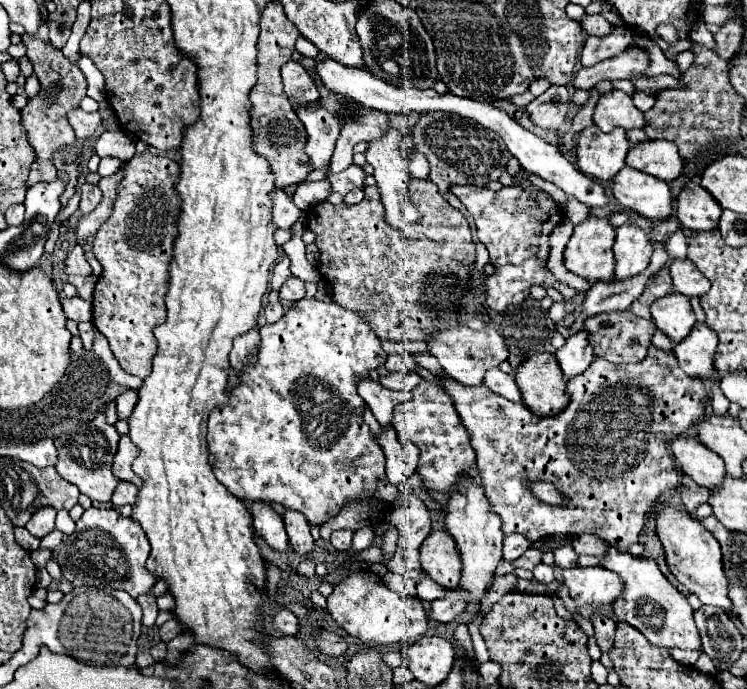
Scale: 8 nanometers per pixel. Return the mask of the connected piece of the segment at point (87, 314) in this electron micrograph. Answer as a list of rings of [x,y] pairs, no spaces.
[[[78,296],[74,298],[60,298],[62,302],[62,308],[66,312],[66,318],[74,320],[74,322],[88,322],[92,320],[92,302],[86,302]]]

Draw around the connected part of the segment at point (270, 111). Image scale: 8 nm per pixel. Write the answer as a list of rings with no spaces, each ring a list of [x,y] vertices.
[[[270,2],[260,20],[260,50],[258,50],[258,84],[250,92],[252,102],[252,132],[254,132],[254,148],[270,162],[270,168],[276,176],[276,186],[292,186],[300,184],[312,172],[312,164],[308,154],[304,152],[306,130],[300,124],[294,106],[286,100],[282,92],[280,68],[292,58],[294,44],[300,38],[298,28],[286,20],[282,12],[282,4]]]

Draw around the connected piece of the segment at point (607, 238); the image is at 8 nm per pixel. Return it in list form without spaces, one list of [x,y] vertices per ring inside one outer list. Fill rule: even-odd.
[[[588,216],[584,222],[574,226],[572,238],[566,246],[566,268],[570,272],[594,282],[594,280],[614,280],[614,254],[610,252],[614,244],[616,228],[610,224],[610,218]]]

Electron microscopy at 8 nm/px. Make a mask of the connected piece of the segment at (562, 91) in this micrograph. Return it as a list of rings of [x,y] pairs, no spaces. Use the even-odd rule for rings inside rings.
[[[550,86],[542,96],[534,98],[526,108],[530,120],[542,128],[560,128],[568,112],[570,92],[566,86]]]

